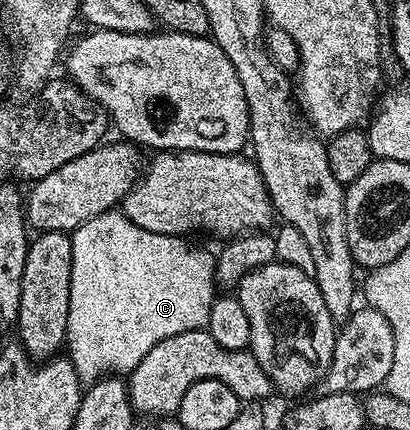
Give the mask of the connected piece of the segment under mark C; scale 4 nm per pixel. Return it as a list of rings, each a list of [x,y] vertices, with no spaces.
[[[117,209],[98,214],[97,217],[83,222],[72,231],[70,236],[73,256],[70,266],[69,317],[66,321],[65,353],[82,384],[90,385],[96,380],[108,376],[110,373],[130,373],[133,368],[140,364],[141,358],[145,357],[145,354],[149,353],[150,349],[155,348],[165,337],[173,337],[177,333],[206,328],[209,319],[209,309],[217,295],[215,255],[212,252],[199,252],[193,249],[189,253],[186,245],[187,241],[182,236],[150,233],[147,229],[142,229],[141,226],[133,224],[125,214]]]

